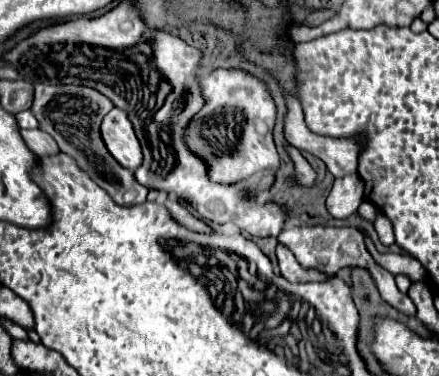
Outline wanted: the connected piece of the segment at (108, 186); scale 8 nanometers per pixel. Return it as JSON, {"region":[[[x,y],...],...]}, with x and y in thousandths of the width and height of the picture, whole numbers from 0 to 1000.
{"region":[[[75,221],[75,237],[80,237],[80,263],[71,279],[71,301],[89,322],[89,343],[112,354],[130,375],[134,402],[166,418],[175,439],[262,529],[262,540],[285,551],[330,540],[339,503],[308,476],[303,455],[289,455],[280,439],[262,428],[257,412],[248,412],[226,348],[235,311],[257,290],[253,263],[244,263],[235,247],[207,231],[185,231],[185,226]]]}

